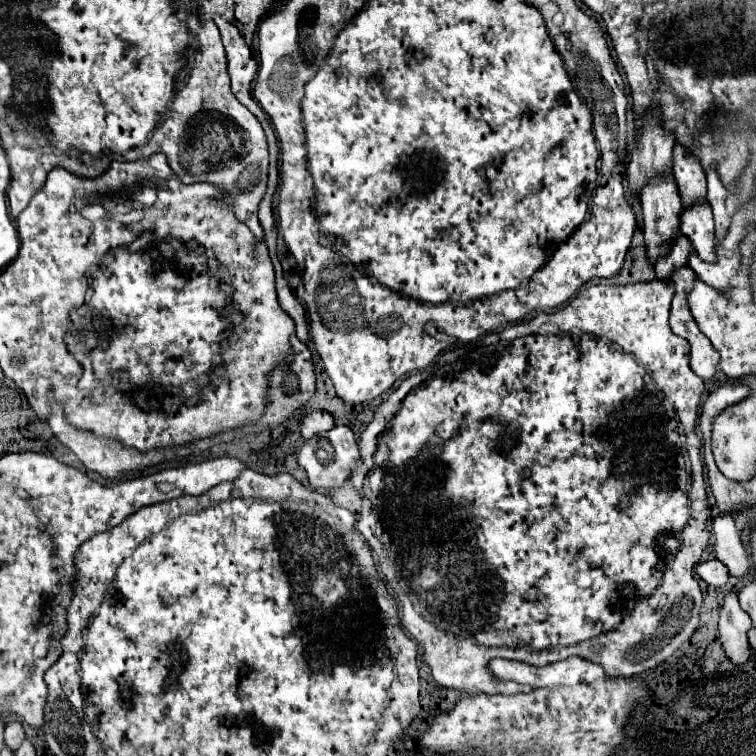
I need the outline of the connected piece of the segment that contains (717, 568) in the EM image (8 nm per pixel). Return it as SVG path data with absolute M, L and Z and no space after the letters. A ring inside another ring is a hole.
M717 558L701 562L697 566L697 574L701 576L703 582L707 582L709 586L715 586L715 588L723 588L727 584L727 580L729 580L727 568Z

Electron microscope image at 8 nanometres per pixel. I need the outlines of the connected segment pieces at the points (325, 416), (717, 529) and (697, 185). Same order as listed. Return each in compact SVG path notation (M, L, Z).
M315 410L311 414L307 414L303 418L303 424L301 424L301 436L305 440L311 440L313 436L321 434L321 432L327 432L333 428L333 416L329 412L323 412L323 410Z
M717 516L711 522L713 536L715 536L715 556L729 568L731 576L747 578L753 572L753 562L745 544L739 538L735 522L731 516Z
M675 146L675 182L677 190L683 202L683 208L689 208L691 204L695 206L697 202L705 200L707 196L707 182L705 182L705 172L697 160L697 156L689 156L683 146Z

